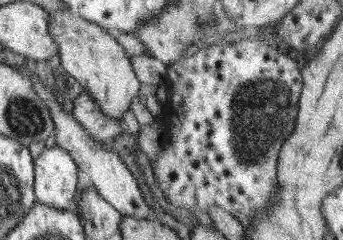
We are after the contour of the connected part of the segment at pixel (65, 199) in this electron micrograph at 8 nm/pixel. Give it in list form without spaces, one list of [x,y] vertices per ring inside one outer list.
[[[60,146],[44,149],[35,159],[35,193],[37,200],[55,209],[75,210],[74,197],[78,193],[77,161]]]

